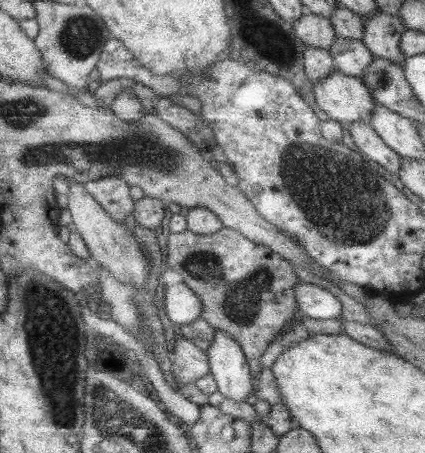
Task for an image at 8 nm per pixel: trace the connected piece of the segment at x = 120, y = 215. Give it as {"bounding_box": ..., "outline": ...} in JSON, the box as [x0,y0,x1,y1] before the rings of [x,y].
{"bounding_box":[83,175,135,222],"outline":[[[104,175],[93,181],[86,180],[83,187],[116,222],[124,222],[124,218],[133,212],[135,200],[130,197],[125,180],[114,175]]]}

